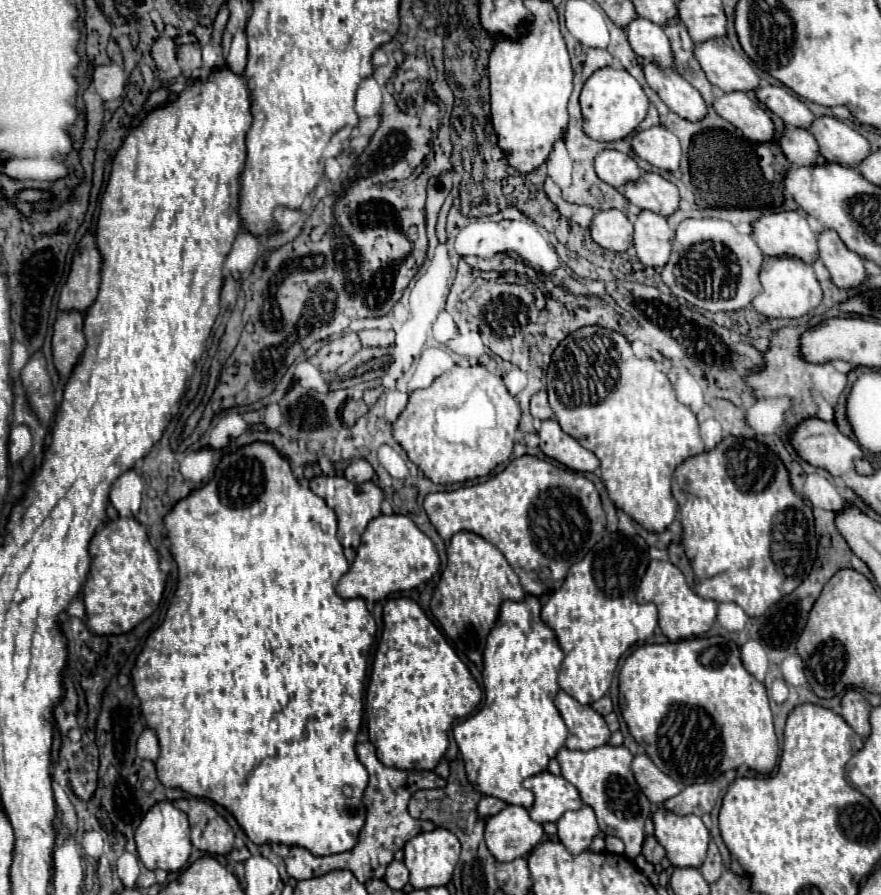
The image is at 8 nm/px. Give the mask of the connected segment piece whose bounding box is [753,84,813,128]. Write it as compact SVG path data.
M759 86L753 90L755 98L765 104L773 114L777 114L787 126L797 126L797 128L809 128L813 122L811 110L797 98L793 96L787 88L783 86Z

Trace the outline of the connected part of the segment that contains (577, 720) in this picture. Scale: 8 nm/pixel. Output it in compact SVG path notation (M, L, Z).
M559 690L555 696L555 706L569 730L567 748L569 750L593 750L609 742L609 728L591 706L579 704L575 698Z

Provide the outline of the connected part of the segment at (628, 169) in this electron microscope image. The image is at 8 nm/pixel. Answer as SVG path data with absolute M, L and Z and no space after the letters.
M611 148L597 154L595 172L603 182L607 182L613 188L621 188L623 184L633 182L641 176L641 170L631 156Z

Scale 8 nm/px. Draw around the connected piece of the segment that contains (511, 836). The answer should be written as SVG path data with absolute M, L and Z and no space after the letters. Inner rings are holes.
M507 806L499 814L491 816L485 824L485 844L497 862L511 862L527 856L543 840L541 824L529 818L529 812L521 806Z

